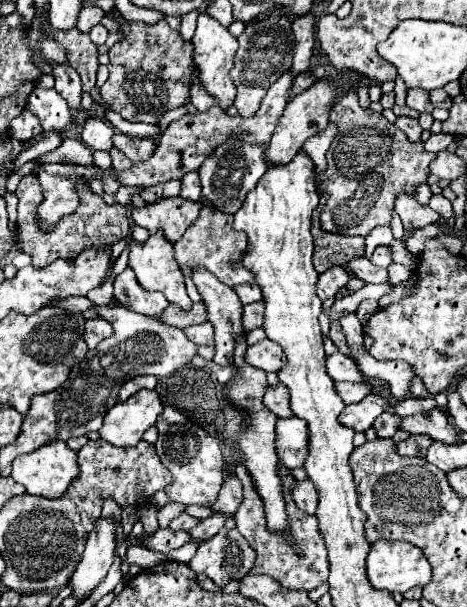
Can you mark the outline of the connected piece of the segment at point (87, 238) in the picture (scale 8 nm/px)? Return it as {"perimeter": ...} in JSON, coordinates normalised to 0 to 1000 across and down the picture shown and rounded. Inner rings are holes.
{"perimeter":[[[51,292],[34,311],[39,325],[39,394],[47,397],[47,414],[69,420],[73,440],[99,440],[99,420],[120,423],[163,423],[180,407],[206,404],[244,404],[257,390],[278,387],[278,354],[274,344],[261,338],[227,338],[223,328],[206,318],[197,318],[188,308],[167,308],[167,321],[176,338],[163,344],[158,354],[137,357],[111,381],[90,381],[73,367],[77,338],[90,331],[90,315],[77,292]]]}

